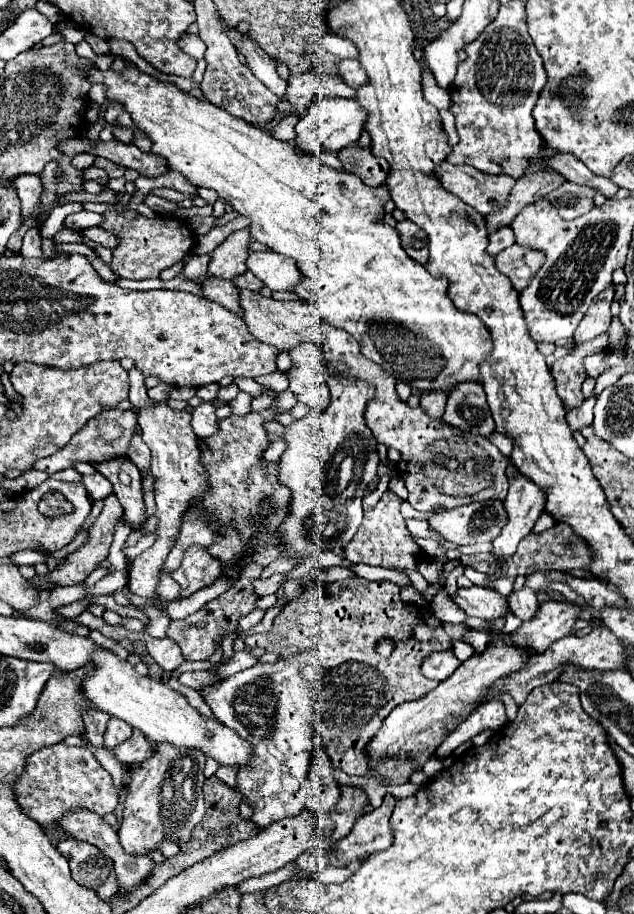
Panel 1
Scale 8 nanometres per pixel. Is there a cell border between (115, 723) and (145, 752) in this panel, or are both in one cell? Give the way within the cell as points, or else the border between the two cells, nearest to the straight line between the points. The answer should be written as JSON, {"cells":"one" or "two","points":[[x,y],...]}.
{"cells":"two","points":[[107,749],[113,748],[114,746],[117,746],[118,744],[121,744],[122,742],[129,740],[133,736],[135,729]]}

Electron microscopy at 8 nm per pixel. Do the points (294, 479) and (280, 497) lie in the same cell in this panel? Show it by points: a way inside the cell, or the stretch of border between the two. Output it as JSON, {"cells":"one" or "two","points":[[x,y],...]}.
{"cells":"two","points":[[279,462],[278,480],[281,480],[282,484],[285,484],[292,491],[289,516],[285,522],[282,522],[279,529],[281,537]]}

